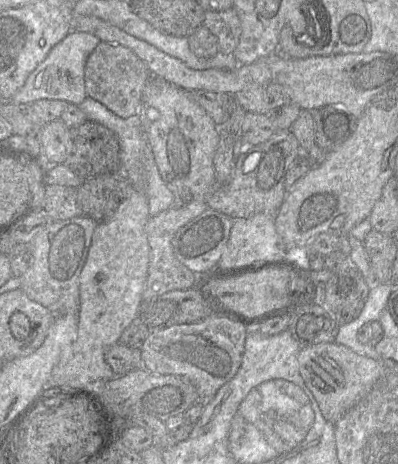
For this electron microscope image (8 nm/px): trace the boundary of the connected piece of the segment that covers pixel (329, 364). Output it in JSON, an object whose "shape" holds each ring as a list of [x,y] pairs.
{"shape":[[[336,342],[303,346],[297,359],[300,374],[313,393],[323,417],[334,425],[369,393],[382,376],[380,362]]]}

